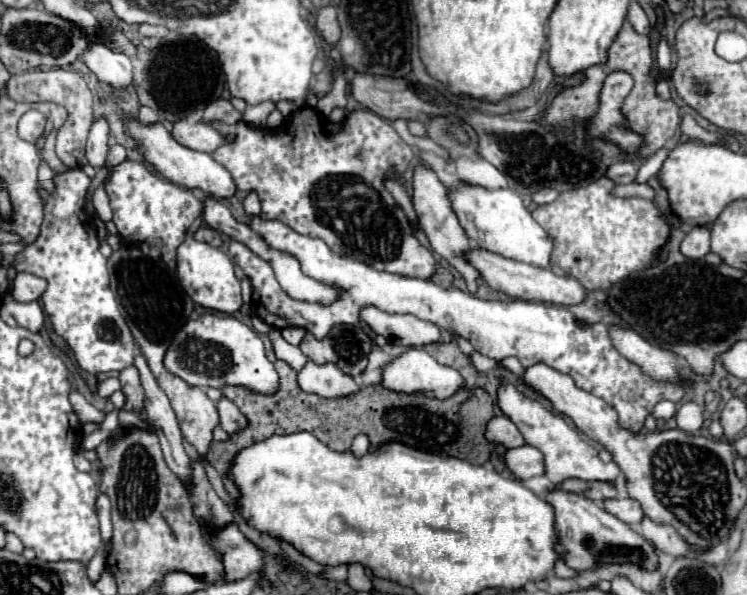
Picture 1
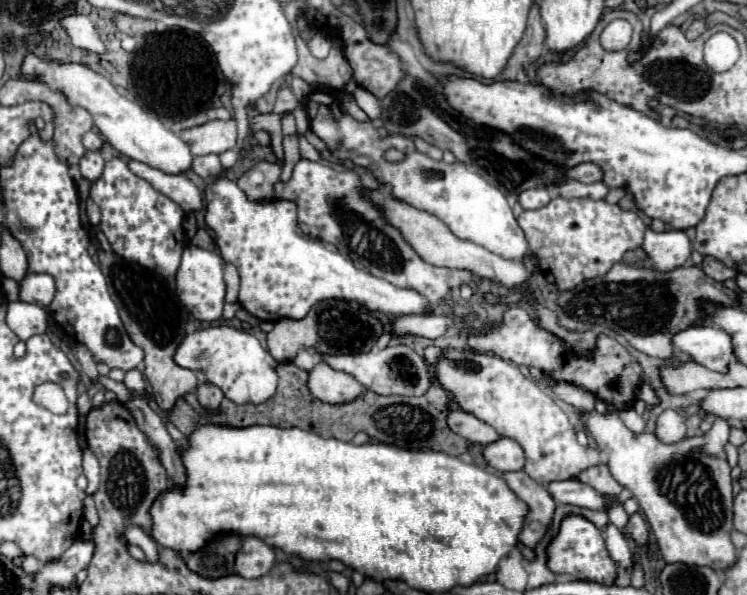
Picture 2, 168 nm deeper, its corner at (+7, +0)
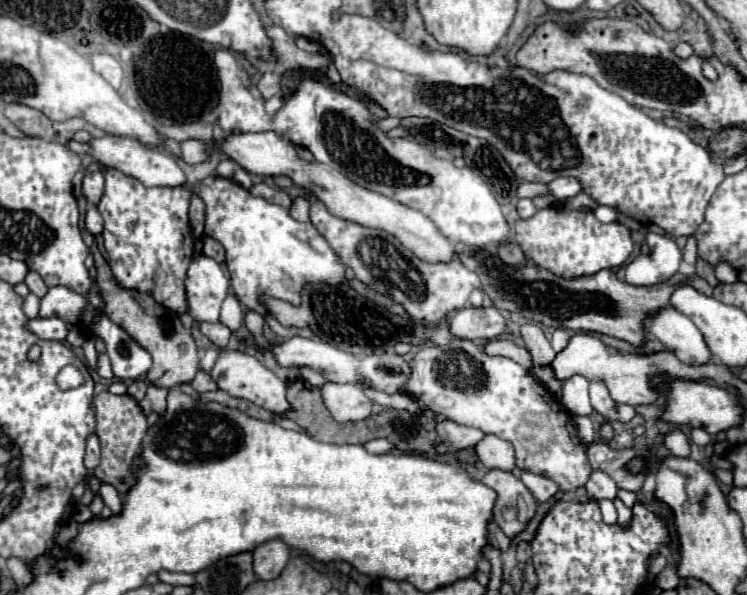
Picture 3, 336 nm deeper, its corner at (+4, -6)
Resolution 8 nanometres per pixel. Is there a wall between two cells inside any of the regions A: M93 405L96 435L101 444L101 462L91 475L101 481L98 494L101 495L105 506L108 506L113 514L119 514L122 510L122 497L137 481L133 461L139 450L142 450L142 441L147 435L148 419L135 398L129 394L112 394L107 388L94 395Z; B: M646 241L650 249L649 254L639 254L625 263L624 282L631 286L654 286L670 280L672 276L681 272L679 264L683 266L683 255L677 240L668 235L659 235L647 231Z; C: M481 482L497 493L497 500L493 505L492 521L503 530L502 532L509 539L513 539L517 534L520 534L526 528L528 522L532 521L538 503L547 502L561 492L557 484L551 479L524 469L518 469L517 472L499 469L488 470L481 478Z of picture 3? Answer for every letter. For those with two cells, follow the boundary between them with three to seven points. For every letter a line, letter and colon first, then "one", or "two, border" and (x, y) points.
A: two, border (101, 481), (104, 480), (110, 483), (121, 497)
B: one
C: two, border (517, 472), (517, 477), (538, 502)

